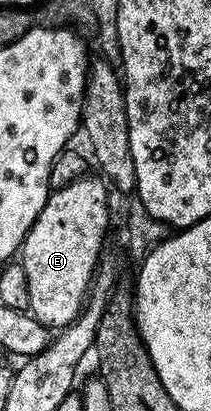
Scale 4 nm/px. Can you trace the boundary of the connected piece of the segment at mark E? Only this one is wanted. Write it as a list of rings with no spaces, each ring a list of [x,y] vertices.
[[[86,176],[75,180],[75,184],[67,184],[67,188],[52,191],[19,251],[20,257],[25,257],[27,288],[31,288],[28,313],[50,328],[70,326],[81,315],[93,275],[103,257],[101,249],[109,230],[111,190],[97,178]]]

